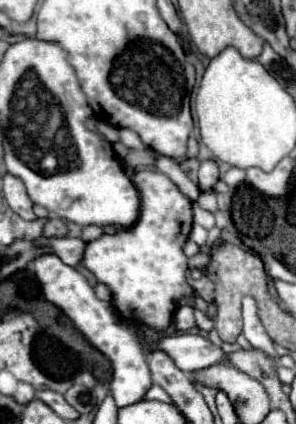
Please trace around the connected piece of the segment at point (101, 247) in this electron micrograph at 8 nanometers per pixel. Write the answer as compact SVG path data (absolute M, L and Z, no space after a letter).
M139 171L133 175L133 183L141 195L137 223L115 235L101 235L87 243L83 265L97 281L103 281L113 291L113 309L119 317L121 313L129 313L143 325L167 329L175 311L175 301L191 295L191 287L185 281L189 265L181 251L193 223L191 201L159 171Z

